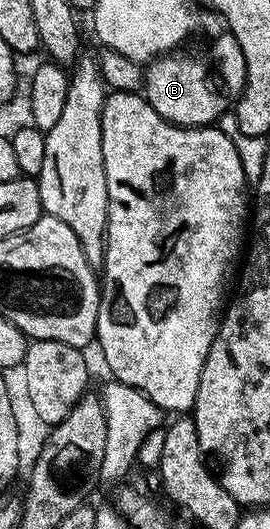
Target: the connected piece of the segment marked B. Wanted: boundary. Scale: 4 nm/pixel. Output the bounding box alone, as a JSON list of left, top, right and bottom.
[141,32,247,126]

